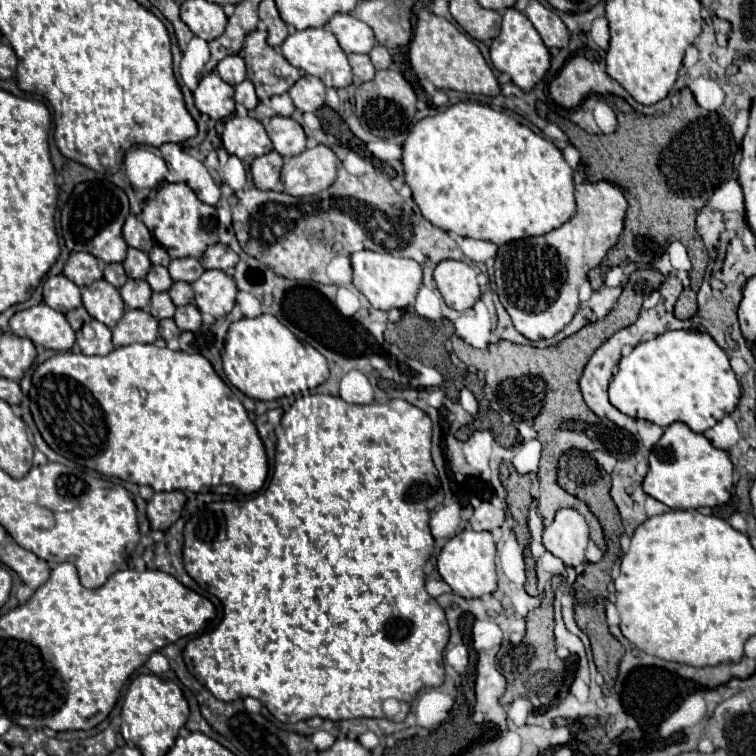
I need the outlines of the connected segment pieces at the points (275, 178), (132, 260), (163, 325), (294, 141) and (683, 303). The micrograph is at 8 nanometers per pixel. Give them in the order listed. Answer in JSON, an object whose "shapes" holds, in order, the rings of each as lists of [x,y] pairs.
{"shapes":[[[[271,150],[269,154],[263,154],[251,162],[251,176],[259,190],[275,190],[279,184],[283,168],[283,158]]],[[[129,248],[127,258],[123,262],[123,268],[129,278],[145,278],[151,268],[151,260],[145,252],[141,252],[137,248]]],[[[161,320],[159,322],[159,334],[161,334],[161,338],[171,340],[171,338],[177,338],[181,334],[181,330],[177,328],[177,324],[173,320]]],[[[273,116],[265,122],[265,130],[273,142],[273,148],[283,158],[297,156],[299,152],[305,150],[307,136],[297,120],[285,118],[285,116]]],[[[681,296],[675,304],[675,316],[679,320],[687,320],[691,316],[695,316],[697,312],[697,298],[695,296]]]]}

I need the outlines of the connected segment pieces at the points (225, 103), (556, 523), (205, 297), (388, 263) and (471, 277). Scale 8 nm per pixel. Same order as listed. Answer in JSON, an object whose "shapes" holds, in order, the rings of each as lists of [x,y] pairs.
{"shapes":[[[[215,70],[205,74],[201,78],[197,90],[193,92],[197,110],[211,116],[213,120],[227,118],[235,110],[233,94],[235,94],[235,88],[231,84],[223,82],[221,76]]],[[[561,508],[555,520],[543,532],[545,548],[561,558],[567,566],[585,562],[585,548],[589,542],[589,526],[585,518],[573,508]]],[[[205,270],[191,286],[195,290],[195,306],[201,312],[219,318],[233,310],[237,286],[223,270]]],[[[361,250],[351,256],[351,266],[353,266],[353,286],[367,296],[373,308],[379,310],[391,310],[391,308],[407,308],[415,302],[415,296],[421,286],[421,266],[411,260],[411,258],[397,258],[391,256],[389,252],[371,252],[371,250]]],[[[461,260],[439,262],[435,268],[435,282],[445,304],[459,312],[469,310],[481,296],[475,268]]]]}

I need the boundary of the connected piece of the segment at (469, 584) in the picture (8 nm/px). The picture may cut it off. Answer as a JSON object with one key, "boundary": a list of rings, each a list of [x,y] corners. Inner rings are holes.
{"boundary":[[[463,530],[453,536],[441,550],[437,558],[437,570],[441,578],[451,586],[451,590],[463,598],[481,598],[497,590],[497,572],[495,572],[495,542],[491,532]]]}

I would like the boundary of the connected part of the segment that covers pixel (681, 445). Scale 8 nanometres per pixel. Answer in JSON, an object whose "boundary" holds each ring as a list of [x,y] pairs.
{"boundary":[[[683,422],[665,428],[661,440],[649,454],[649,472],[643,480],[643,490],[669,508],[701,508],[723,506],[731,498],[733,464],[725,450],[715,448],[703,434],[693,432]]]}

